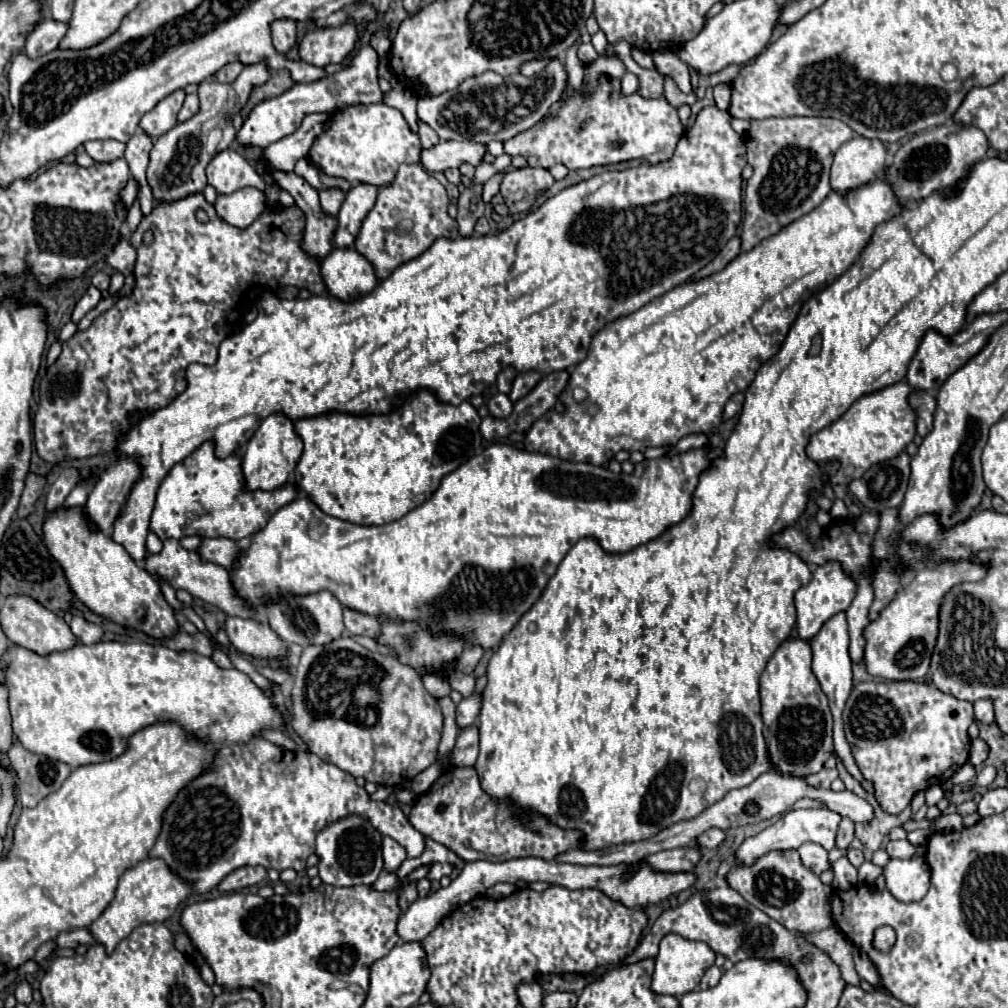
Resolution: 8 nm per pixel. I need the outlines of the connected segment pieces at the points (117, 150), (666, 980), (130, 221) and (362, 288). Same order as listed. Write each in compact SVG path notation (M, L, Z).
M115 140L91 141L91 143L85 143L87 153L89 153L97 163L111 163L117 158L123 157L124 149L119 146L126 146L126 144Z
M669 933L661 939L661 947L659 947L659 955L655 959L655 973L653 973L653 983L651 983L651 991L657 995L673 995L673 997L681 997L693 989L697 989L703 973L713 965L715 961L715 951L711 951L711 947L703 941L689 941L683 939L681 935Z
M135 201L135 207L131 207L131 211L127 213L127 227L129 227L131 233L137 229L141 219L143 219L143 215L141 215L141 209L139 209L139 201Z
M333 249L321 263L321 277L329 295L341 301L351 301L357 293L367 295L379 283L371 263L355 249Z

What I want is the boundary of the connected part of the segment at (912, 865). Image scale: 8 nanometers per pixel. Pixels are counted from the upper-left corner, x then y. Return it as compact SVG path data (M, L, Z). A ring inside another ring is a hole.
M917 857L917 859L891 859L891 863L883 867L883 877L887 881L887 891L897 901L909 903L909 901L919 901L927 893L931 869L929 869L929 865L923 857Z

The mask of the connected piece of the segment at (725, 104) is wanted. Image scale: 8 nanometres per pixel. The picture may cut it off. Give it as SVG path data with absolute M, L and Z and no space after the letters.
M721 83L713 89L713 95L715 95L715 103L719 109L729 109L729 99L731 99L731 89L729 89L729 83Z

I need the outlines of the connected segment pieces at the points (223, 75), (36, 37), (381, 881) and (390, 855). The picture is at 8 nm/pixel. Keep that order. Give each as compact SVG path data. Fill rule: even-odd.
M229 63L227 67L223 67L223 69L219 69L215 73L215 81L219 81L219 83L233 83L239 77L241 69L243 69L241 63Z
M43 17L26 39L24 49L27 56L35 59L39 55L51 53L53 49L59 47L65 33L67 33L67 23Z
M383 873L371 887L375 889L375 891L391 891L391 889L395 889L399 885L399 877L395 875L395 873Z
M383 837L383 861L387 871L395 871L405 861L405 849L391 837Z

